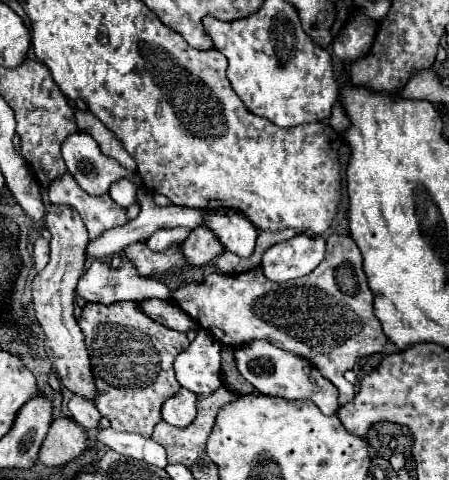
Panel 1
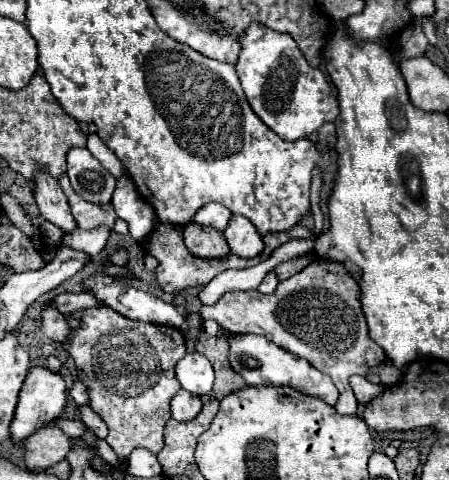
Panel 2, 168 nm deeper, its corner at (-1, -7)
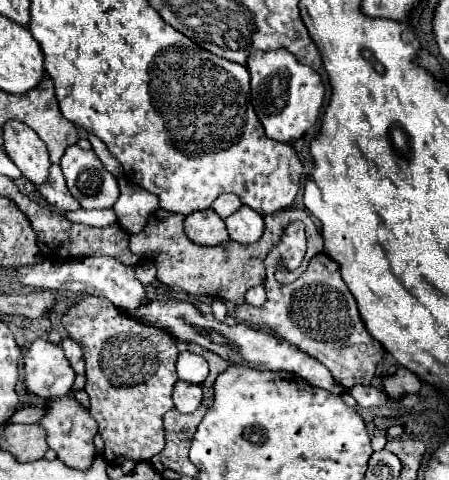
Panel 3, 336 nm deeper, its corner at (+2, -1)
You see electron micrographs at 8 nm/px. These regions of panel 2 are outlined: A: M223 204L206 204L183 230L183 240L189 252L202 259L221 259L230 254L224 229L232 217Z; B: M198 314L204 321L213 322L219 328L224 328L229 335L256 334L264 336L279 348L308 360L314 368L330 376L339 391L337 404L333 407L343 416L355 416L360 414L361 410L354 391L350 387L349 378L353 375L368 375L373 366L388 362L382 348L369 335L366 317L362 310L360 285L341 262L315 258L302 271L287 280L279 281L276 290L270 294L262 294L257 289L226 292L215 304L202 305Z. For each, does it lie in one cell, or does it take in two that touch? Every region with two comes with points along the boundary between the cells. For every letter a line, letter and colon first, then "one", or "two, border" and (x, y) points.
A: two, border (189, 222), (213, 227), (222, 232)
B: one

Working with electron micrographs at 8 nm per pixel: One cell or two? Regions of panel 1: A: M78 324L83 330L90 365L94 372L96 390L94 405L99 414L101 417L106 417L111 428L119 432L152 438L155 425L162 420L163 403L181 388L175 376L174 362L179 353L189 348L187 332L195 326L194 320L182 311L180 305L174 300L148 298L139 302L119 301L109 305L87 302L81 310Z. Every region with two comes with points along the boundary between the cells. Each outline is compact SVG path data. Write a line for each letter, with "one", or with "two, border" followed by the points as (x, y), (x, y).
A: two, border (138, 302), (139, 309), (146, 316), (160, 324), (180, 330), (186, 334)

